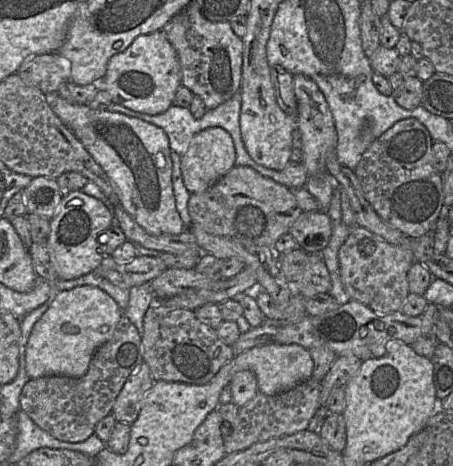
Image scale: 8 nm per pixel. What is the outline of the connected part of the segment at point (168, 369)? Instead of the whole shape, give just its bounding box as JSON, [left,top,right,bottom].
[142,302,235,385]

